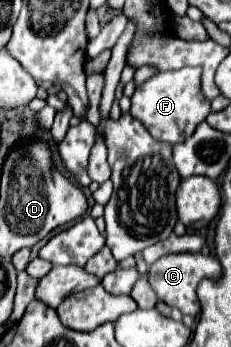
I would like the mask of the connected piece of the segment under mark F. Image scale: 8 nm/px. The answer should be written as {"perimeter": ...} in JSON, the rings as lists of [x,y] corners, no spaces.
{"perimeter":[[[181,68],[155,74],[153,78],[135,88],[135,94],[131,96],[131,116],[137,118],[159,142],[185,142],[195,132],[197,124],[203,122],[211,112],[209,100],[201,94],[199,78],[201,68]]]}

